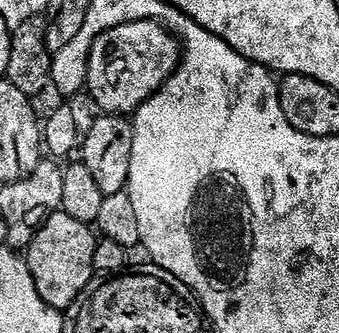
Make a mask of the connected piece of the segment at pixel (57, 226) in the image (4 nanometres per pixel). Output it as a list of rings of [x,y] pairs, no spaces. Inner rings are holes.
[[[63,211],[53,213],[36,232],[36,238],[26,250],[26,260],[30,275],[34,275],[34,287],[38,287],[38,295],[42,295],[44,302],[52,309],[66,311],[93,281],[96,273],[94,251],[97,240],[92,225],[82,223]]]

